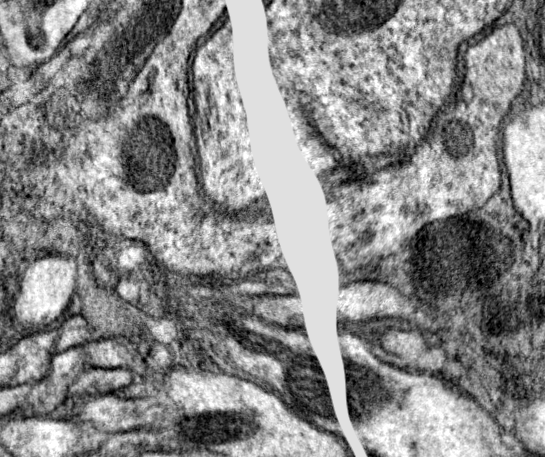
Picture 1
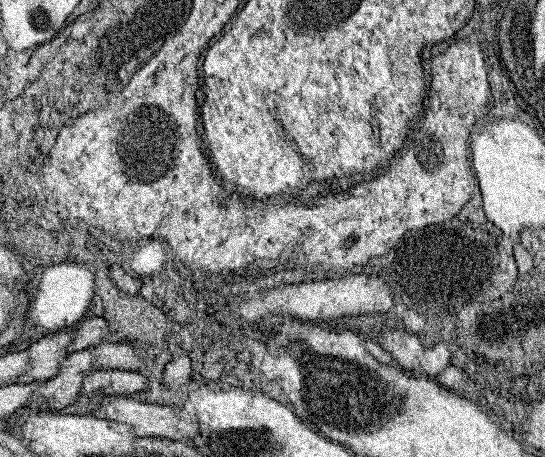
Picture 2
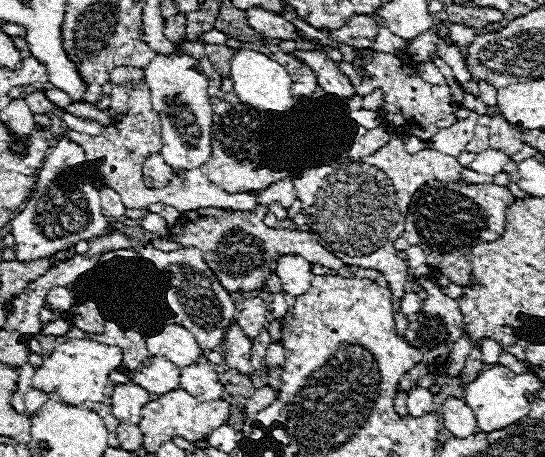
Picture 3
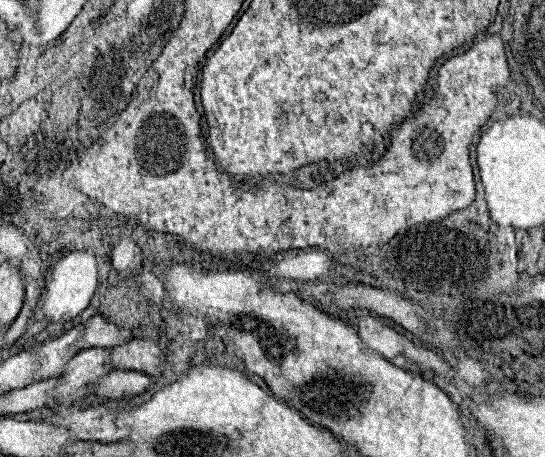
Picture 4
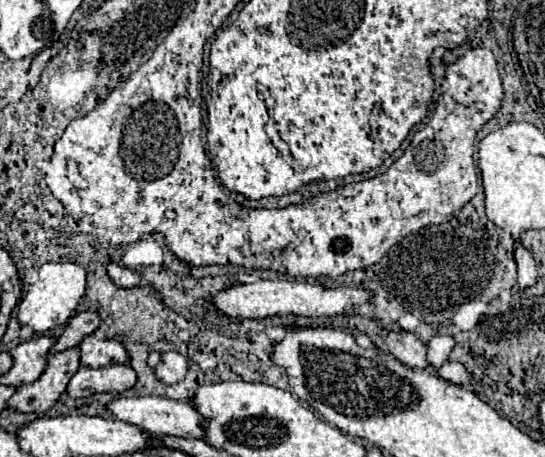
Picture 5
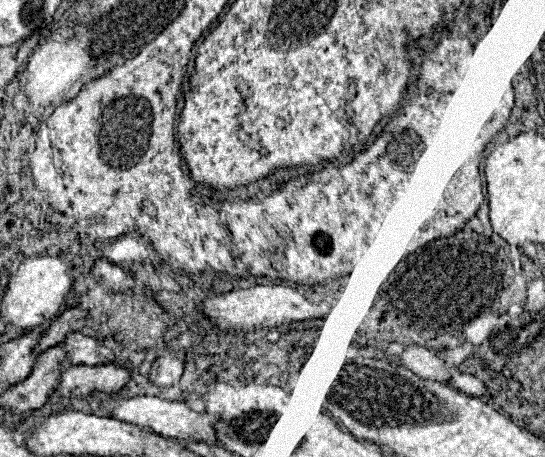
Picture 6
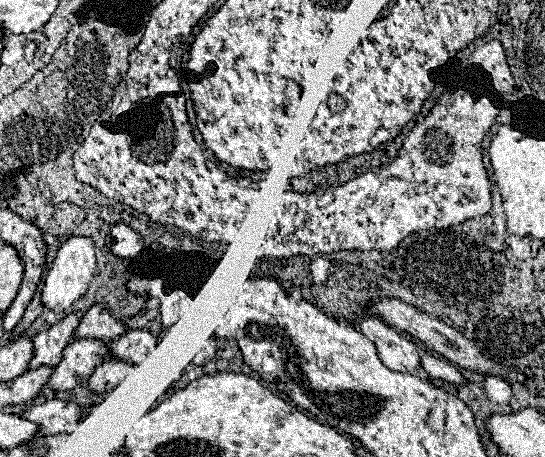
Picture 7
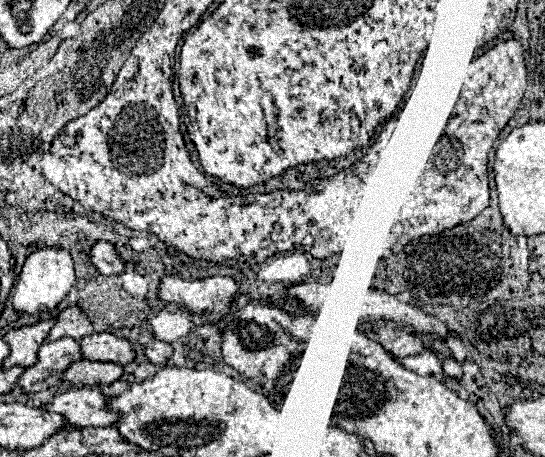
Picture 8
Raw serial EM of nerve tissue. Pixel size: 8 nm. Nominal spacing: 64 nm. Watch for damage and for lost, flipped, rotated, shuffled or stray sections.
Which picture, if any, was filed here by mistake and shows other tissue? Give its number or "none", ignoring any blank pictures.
3

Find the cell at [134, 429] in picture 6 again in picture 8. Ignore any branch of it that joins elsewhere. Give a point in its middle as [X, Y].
[16, 428]

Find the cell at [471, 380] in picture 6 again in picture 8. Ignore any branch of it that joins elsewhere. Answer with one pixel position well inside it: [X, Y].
[453, 370]

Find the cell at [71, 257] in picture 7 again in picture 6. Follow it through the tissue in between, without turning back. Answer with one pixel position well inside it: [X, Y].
[33, 293]

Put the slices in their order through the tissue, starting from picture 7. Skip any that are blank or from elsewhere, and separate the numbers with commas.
7, 4, 8, 1, 2, 5, 6

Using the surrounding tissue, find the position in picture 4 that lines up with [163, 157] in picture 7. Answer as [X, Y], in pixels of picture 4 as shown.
[175, 167]

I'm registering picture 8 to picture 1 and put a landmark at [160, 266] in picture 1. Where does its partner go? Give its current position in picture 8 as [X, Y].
[171, 257]

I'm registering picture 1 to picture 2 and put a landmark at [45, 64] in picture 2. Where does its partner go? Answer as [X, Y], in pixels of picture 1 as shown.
[47, 80]

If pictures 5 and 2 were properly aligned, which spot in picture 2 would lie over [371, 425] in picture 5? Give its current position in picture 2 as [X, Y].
[374, 441]

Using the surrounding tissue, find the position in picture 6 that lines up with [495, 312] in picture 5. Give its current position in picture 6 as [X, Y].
[505, 325]

